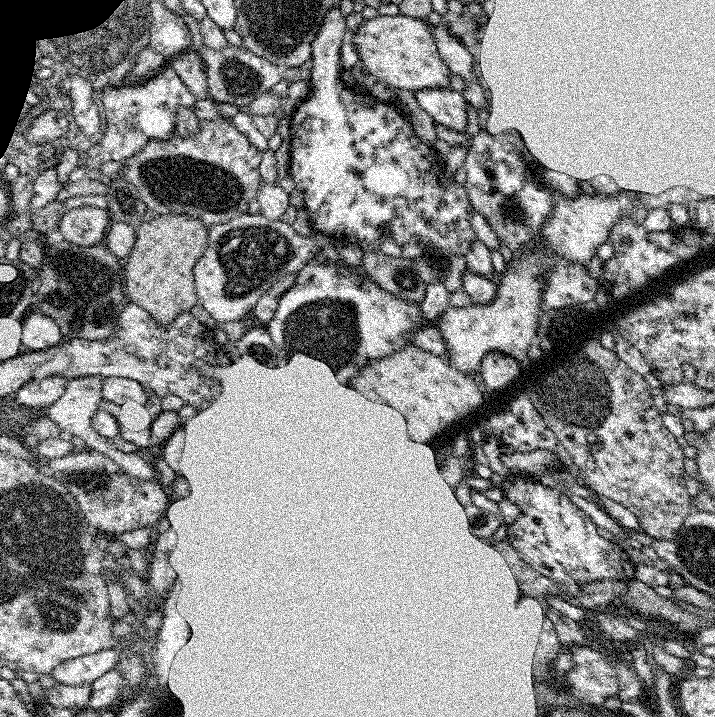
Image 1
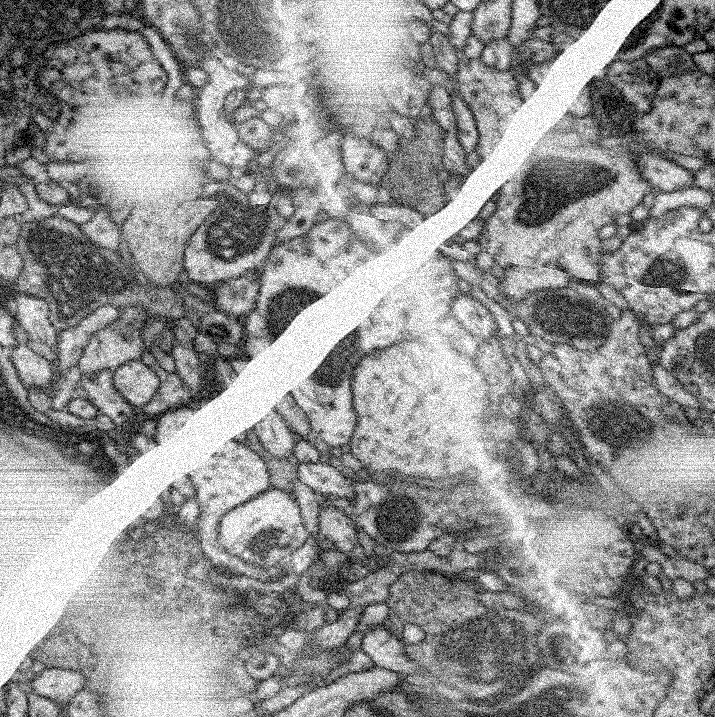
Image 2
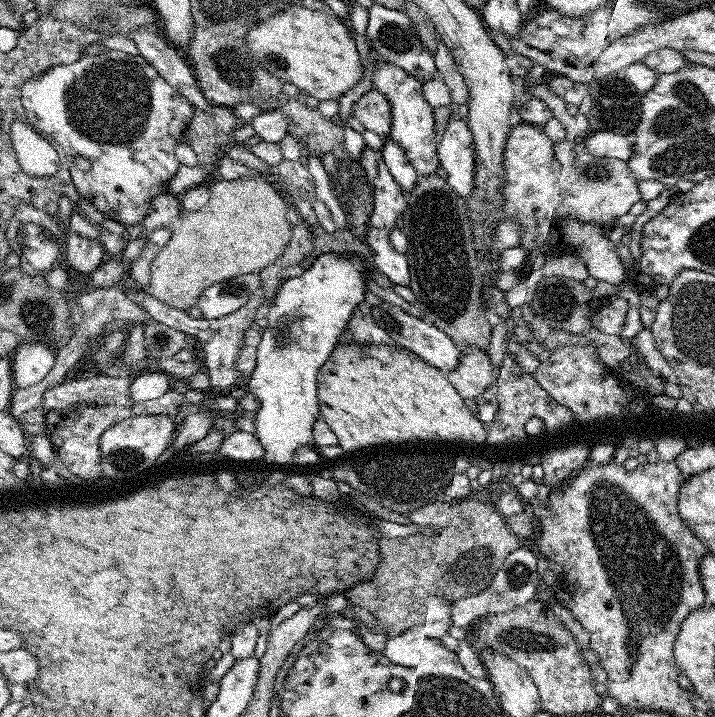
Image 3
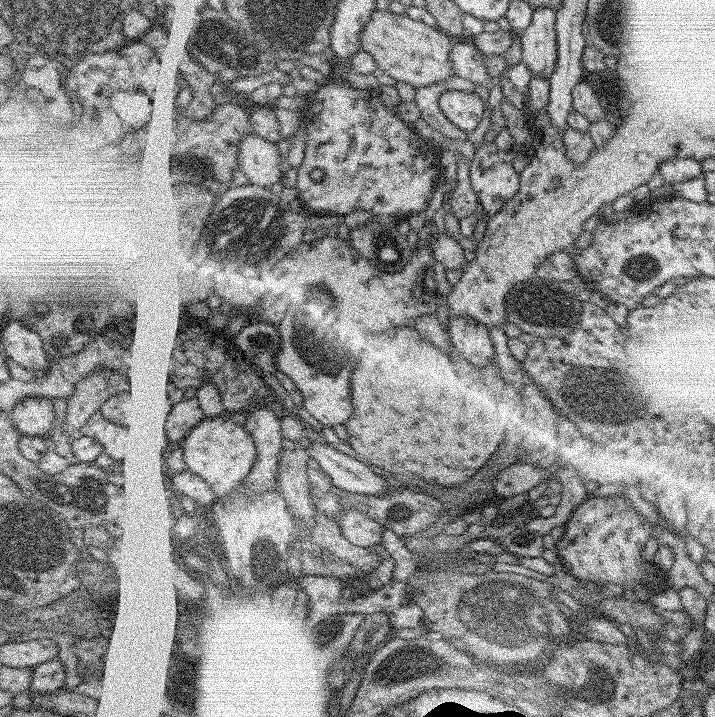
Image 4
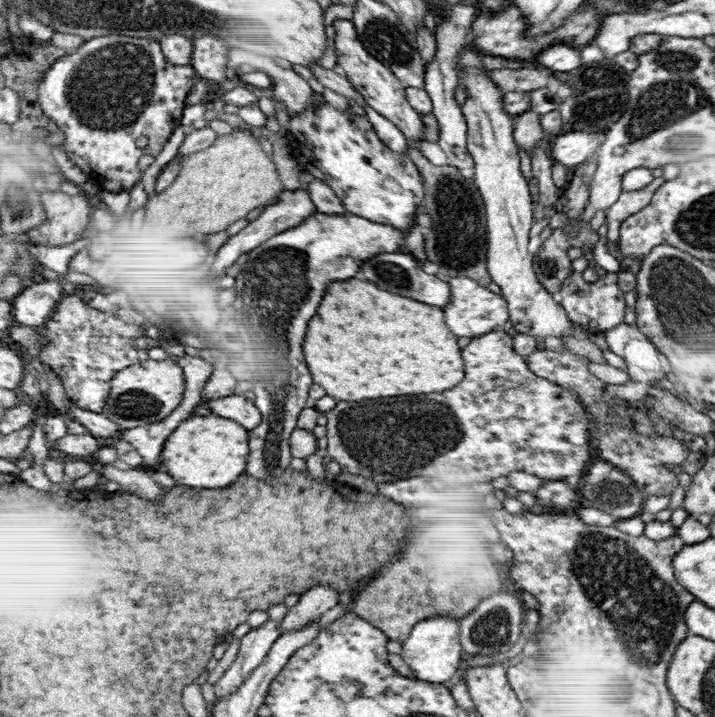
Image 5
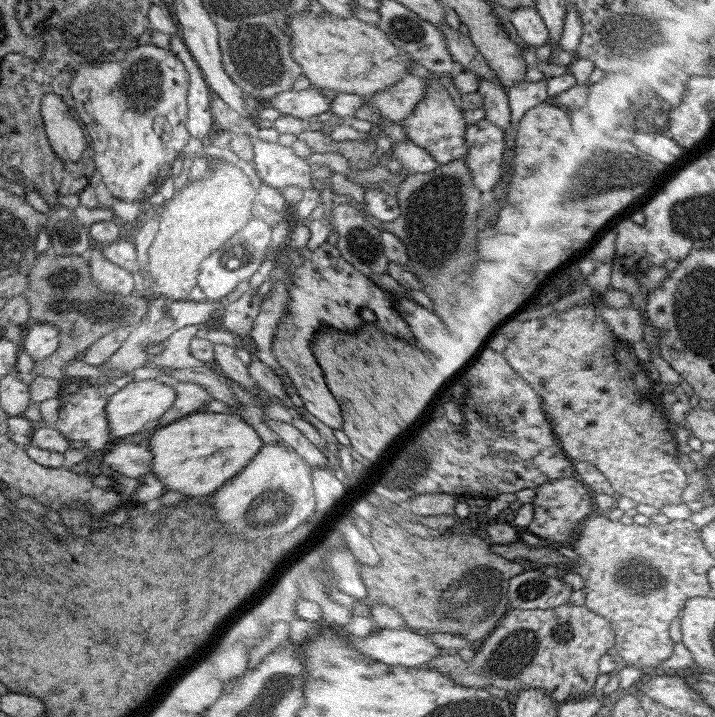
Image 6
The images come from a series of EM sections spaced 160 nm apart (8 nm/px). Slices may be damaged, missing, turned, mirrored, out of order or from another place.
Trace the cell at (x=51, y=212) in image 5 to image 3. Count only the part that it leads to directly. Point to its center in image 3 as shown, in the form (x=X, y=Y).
(x=83, y=256)

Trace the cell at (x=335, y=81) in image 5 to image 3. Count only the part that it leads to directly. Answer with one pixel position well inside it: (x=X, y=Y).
(x=374, y=112)

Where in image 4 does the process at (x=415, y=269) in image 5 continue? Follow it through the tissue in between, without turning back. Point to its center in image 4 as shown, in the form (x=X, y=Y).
(x=472, y=341)

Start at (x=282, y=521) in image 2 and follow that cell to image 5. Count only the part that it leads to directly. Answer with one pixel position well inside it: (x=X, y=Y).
(x=277, y=292)

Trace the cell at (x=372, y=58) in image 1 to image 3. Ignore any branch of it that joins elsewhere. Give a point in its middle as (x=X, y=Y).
(x=315, y=52)

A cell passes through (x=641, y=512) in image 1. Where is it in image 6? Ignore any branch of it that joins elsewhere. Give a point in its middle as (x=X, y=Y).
(x=603, y=411)

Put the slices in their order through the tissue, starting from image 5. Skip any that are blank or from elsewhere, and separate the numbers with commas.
5, 3, 6, 2, 4, 1

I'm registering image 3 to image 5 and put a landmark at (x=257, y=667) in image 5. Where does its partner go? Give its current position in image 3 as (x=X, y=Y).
(x=259, y=669)

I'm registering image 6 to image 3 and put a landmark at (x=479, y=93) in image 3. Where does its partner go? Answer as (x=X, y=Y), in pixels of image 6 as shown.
(x=501, y=86)

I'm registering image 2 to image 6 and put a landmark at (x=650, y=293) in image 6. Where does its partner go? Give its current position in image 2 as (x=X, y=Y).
(x=664, y=338)

